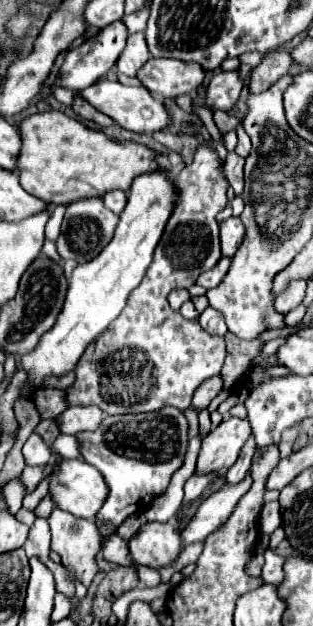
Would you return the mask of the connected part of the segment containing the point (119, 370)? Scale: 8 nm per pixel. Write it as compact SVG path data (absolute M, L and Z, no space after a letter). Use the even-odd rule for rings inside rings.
M203 141L197 147L193 163L189 163L177 177L173 177L179 189L179 205L167 223L167 229L155 249L153 263L149 265L139 287L131 291L121 315L103 331L83 353L75 365L75 381L65 389L65 399L69 405L95 405L105 415L127 415L127 413L149 413L163 407L177 407L185 411L191 405L195 389L207 379L219 375L225 359L225 339L205 333L199 321L185 319L173 311L167 303L167 295L175 287L191 287L203 271L209 271L221 259L219 249L219 227L215 215L227 205L229 183L221 171L221 159L213 143Z

